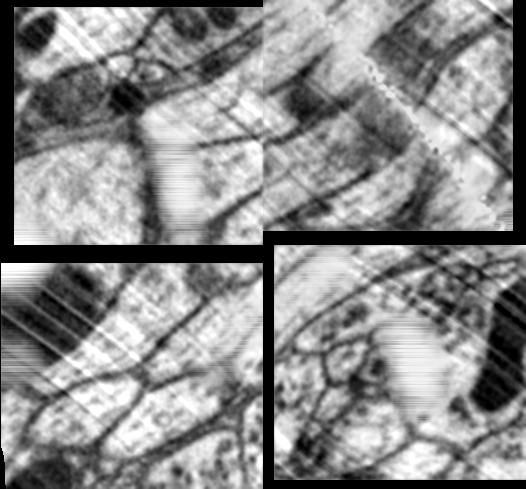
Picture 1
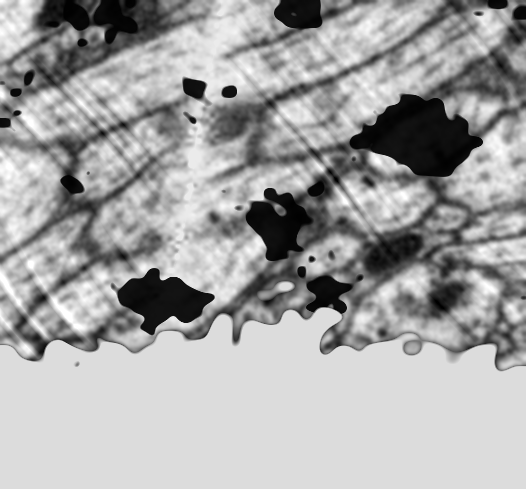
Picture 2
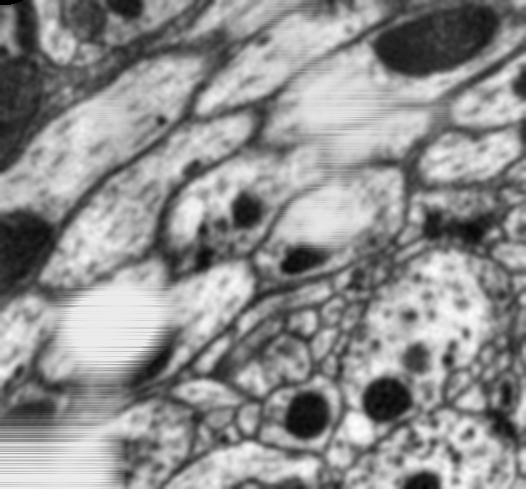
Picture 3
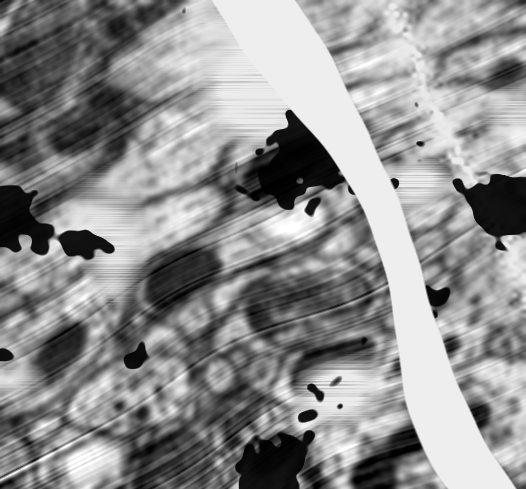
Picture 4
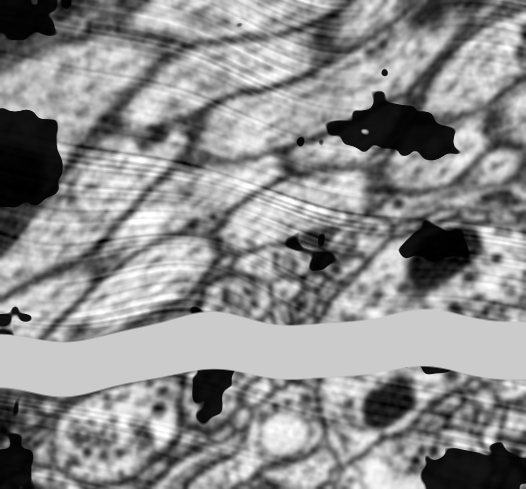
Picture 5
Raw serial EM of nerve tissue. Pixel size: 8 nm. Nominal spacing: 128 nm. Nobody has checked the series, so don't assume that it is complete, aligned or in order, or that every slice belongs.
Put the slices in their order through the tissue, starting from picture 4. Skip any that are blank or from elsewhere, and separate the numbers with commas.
4, 3, 5, 1, 2

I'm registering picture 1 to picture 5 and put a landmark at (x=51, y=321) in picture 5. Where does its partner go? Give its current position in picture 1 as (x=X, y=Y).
(x=134, y=403)

